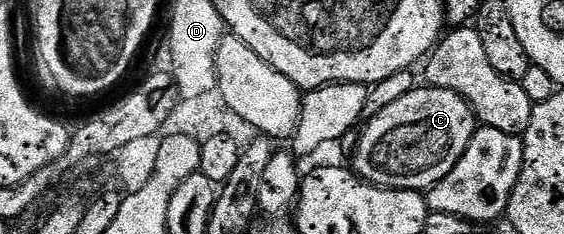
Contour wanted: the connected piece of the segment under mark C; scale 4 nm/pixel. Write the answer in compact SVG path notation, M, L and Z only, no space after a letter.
M417 85L360 128L357 147L351 152L352 170L357 178L376 187L428 192L455 169L478 126L473 108L462 95L451 89Z

